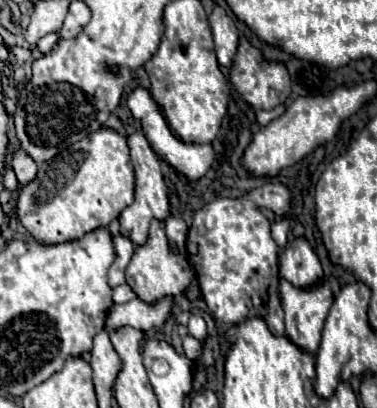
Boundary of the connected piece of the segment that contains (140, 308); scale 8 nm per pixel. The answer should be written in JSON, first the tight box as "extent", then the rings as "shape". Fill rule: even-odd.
{"extent":[105,298,171,332],"shape":[[[135,298],[127,304],[115,304],[109,310],[105,326],[107,326],[107,332],[115,332],[125,326],[131,326],[143,332],[153,332],[169,318],[169,310],[171,310],[171,298],[163,298],[161,302],[157,302],[157,306],[155,304],[149,306],[139,298]]]}

